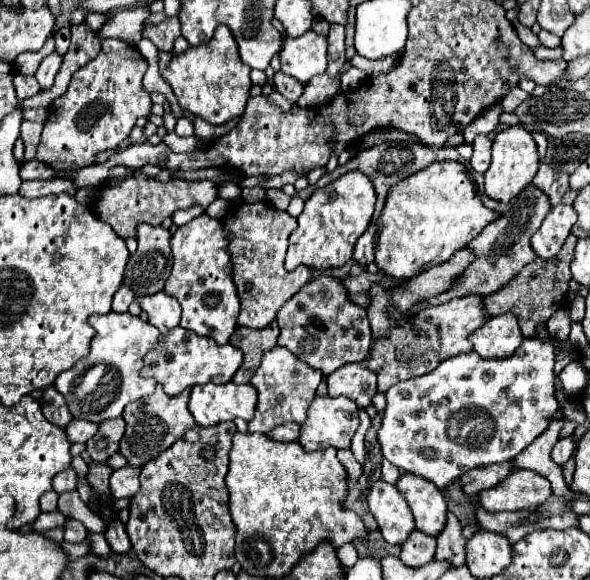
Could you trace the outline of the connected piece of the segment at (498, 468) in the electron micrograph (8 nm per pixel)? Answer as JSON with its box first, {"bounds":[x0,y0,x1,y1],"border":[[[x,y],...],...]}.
{"bounds":[457,463,515,495],"border":[[[497,463],[497,465],[489,465],[481,469],[477,467],[473,471],[467,471],[467,475],[463,475],[457,483],[467,495],[479,495],[483,489],[489,489],[501,483],[513,469],[515,467],[511,463]]]}

